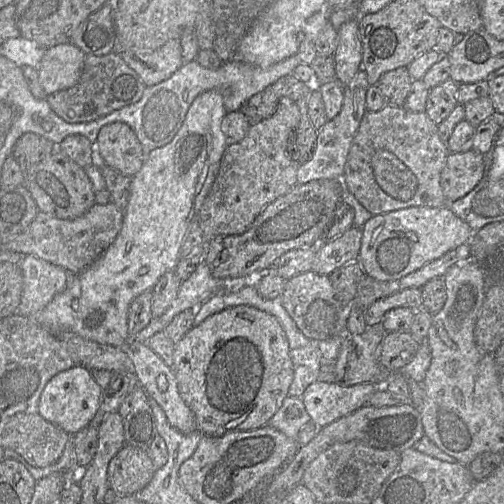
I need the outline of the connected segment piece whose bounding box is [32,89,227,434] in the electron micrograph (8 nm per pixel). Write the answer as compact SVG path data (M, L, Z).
M218 90L199 94L190 105L185 119L173 139L166 145L152 150L141 169L130 181L130 195L123 213L121 229L112 244L89 267L77 275L73 287L56 295L51 302L32 319L53 335L74 333L87 340L108 344L124 351L132 362L139 385L148 397L163 409L169 424L187 434L197 430L195 417L182 399L177 380L171 367L142 343L128 333L127 315L130 303L141 293L151 290L158 278L167 271L175 270L180 249L190 226L198 221L198 214L217 176L227 148L224 135L223 95Z

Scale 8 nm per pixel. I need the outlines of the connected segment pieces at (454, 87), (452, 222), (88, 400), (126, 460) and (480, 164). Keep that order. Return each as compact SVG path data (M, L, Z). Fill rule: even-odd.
M448 79L430 89L424 111L436 124L446 119L458 104L458 87L459 84Z
M449 205L437 208L414 206L375 215L361 229L362 241L358 261L365 275L379 281L398 280L420 269L457 246L469 243L474 233L467 223L454 215Z
M76 365L53 376L45 385L39 400L38 414L45 420L74 435L90 425L102 395L102 388L91 374L91 369Z
M125 444L108 464L110 494L135 495L149 483L155 470L147 450Z
M471 149L450 152L441 171L441 187L448 203L467 195L484 173L484 155Z

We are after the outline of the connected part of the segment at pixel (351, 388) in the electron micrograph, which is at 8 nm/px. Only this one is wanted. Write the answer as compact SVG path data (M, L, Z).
M317 380L310 384L302 395L305 409L319 427L324 427L368 404L371 395L378 389L374 383L343 385L337 382Z

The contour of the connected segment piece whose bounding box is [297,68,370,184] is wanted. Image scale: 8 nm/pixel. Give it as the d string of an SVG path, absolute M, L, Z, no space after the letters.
M359 69L352 80L343 86L343 104L339 113L318 129L316 147L312 158L301 164L297 170L297 184L312 180L342 180L347 156L366 109L366 93L370 84L366 72Z

